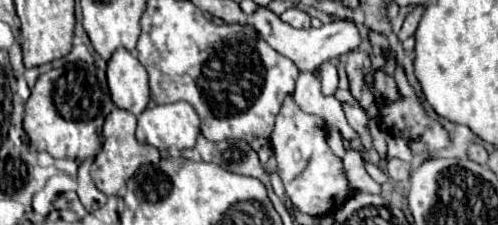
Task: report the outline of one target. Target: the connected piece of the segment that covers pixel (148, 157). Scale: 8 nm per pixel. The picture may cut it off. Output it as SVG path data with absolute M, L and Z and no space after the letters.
M113 108L113 112L107 116L103 124L103 150L97 154L93 166L91 166L91 178L95 186L105 192L107 196L117 196L125 188L127 180L137 172L143 164L157 164L159 162L159 150L153 146L141 146L135 140L135 126L137 118L121 108Z

